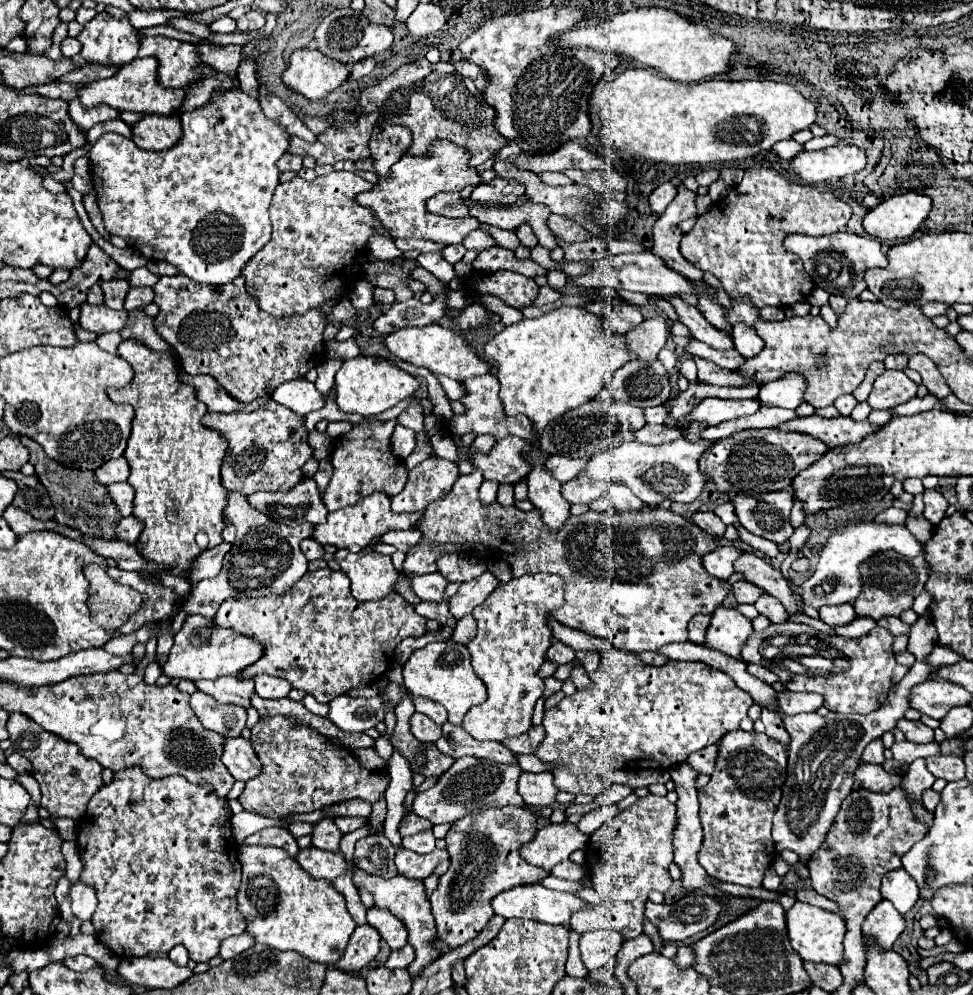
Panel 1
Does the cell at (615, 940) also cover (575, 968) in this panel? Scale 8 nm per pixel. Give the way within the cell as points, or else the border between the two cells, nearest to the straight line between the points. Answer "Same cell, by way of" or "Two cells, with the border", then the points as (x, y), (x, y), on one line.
Two cells, with the border (580, 935), (579, 947), (581, 952), (581, 959), (584, 963), (584, 966), (586, 966), (586, 968), (589, 971)

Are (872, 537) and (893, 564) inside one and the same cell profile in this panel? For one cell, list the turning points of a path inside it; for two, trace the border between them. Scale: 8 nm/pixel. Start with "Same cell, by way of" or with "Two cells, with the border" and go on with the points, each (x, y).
Two cells, with the border (853, 604), (863, 588), (861, 565), (865, 565), (866, 560), (885, 551), (898, 552), (899, 555), (907, 556), (908, 558), (915, 558), (923, 553)

